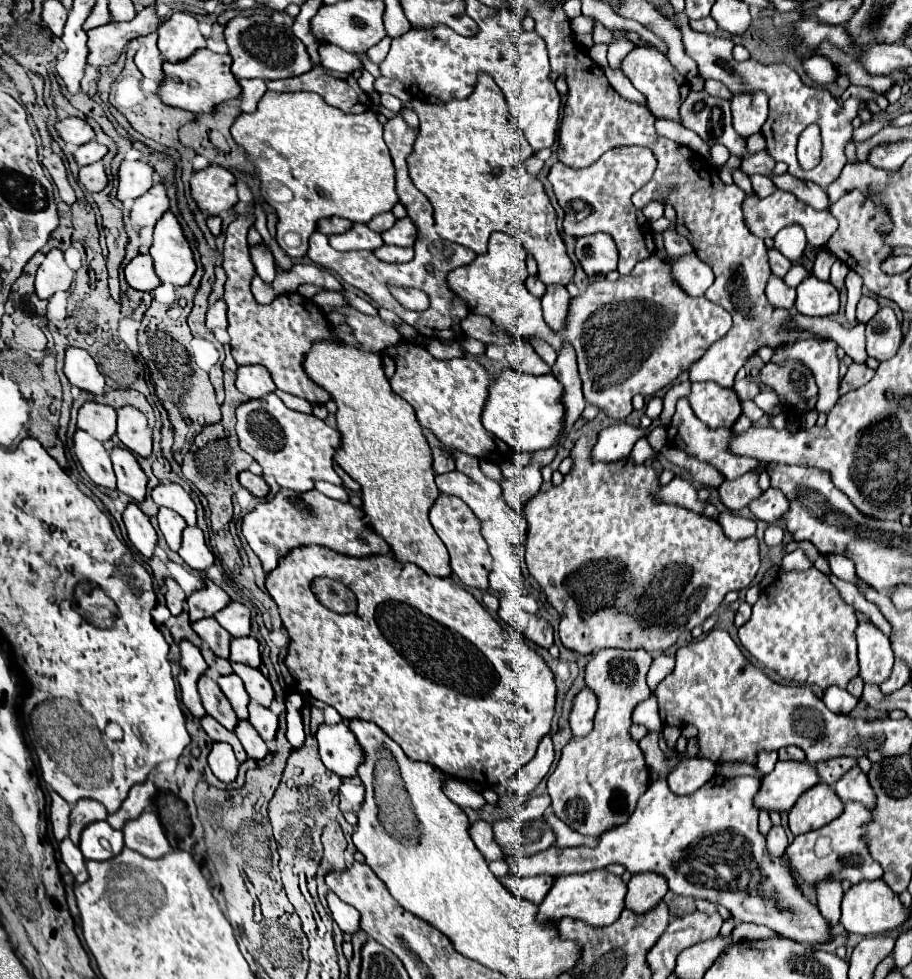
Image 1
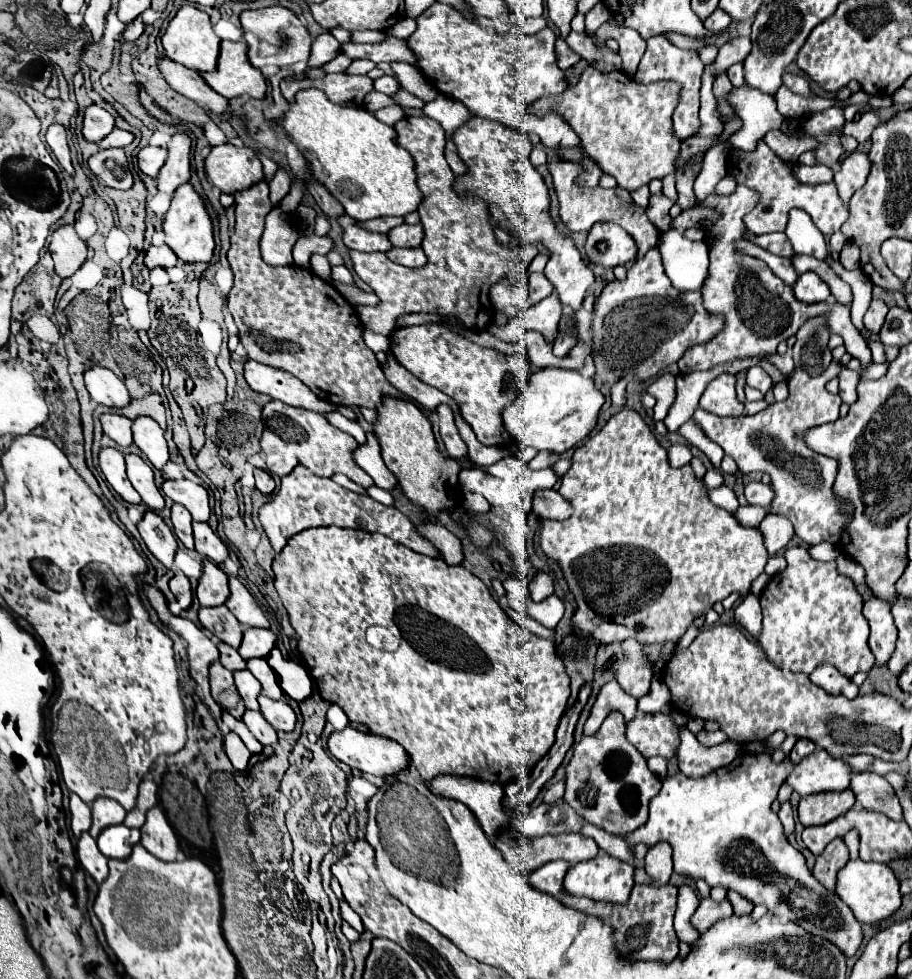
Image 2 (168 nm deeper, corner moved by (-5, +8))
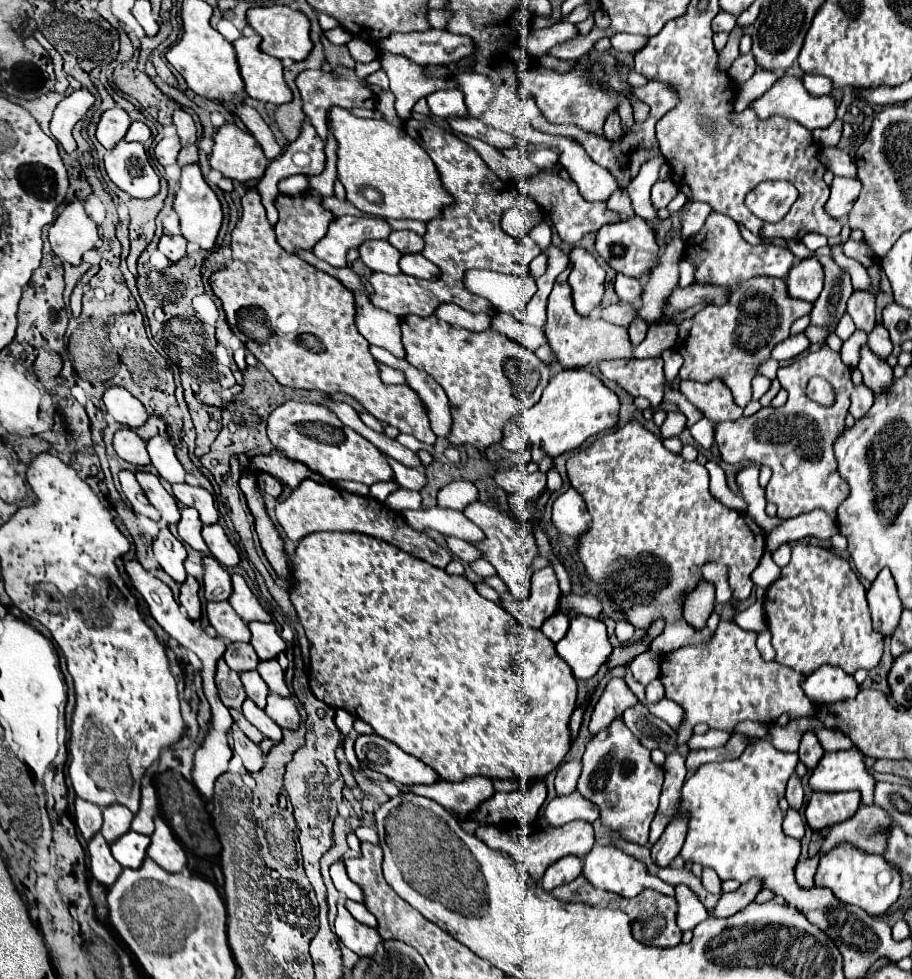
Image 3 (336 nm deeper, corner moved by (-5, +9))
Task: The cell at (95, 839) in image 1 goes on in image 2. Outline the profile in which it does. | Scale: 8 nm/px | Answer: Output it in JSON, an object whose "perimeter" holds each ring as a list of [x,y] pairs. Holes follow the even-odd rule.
{"perimeter":[[[113,825],[101,831],[101,835],[97,837],[97,845],[99,851],[109,859],[127,859],[131,855],[131,849],[139,843],[139,839],[141,839],[139,829]]]}

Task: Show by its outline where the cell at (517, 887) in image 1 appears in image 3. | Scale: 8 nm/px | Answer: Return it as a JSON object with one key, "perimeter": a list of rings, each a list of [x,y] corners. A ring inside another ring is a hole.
{"perimeter":[[[565,856],[563,860],[557,860],[555,864],[551,864],[551,868],[545,870],[545,874],[541,878],[541,888],[545,892],[551,892],[553,888],[575,880],[581,874],[581,868],[583,868],[583,864],[579,858]]]}

